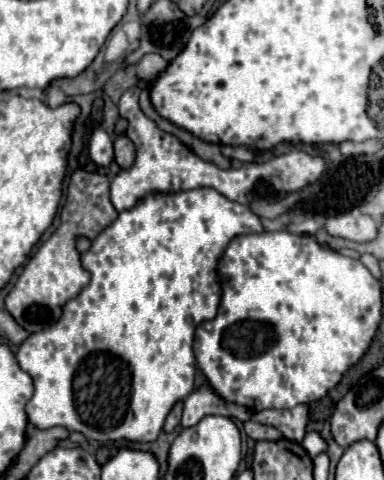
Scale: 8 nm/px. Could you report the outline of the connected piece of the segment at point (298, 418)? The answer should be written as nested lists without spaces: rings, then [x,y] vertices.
[[[292,407],[292,409],[268,409],[252,413],[252,421],[258,421],[262,425],[278,427],[286,439],[300,443],[306,435],[306,423],[308,423],[308,407]]]

